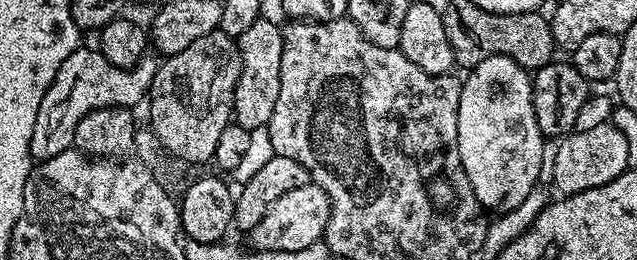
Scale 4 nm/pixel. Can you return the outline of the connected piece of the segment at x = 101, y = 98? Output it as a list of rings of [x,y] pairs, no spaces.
[[[79,47],[76,51],[72,51],[72,55],[68,55],[68,59],[64,59],[64,63],[60,63],[60,71],[56,71],[56,75],[40,103],[40,111],[36,115],[36,127],[32,129],[31,158],[35,162],[41,163],[68,151],[74,145],[76,127],[79,126],[80,119],[84,119],[84,115],[88,115],[92,111],[113,108],[130,109],[135,107],[134,105],[140,104],[142,100],[143,104],[147,100],[159,66],[159,62],[153,61],[152,57],[144,56],[132,68],[121,69],[108,63],[108,59],[104,59],[104,55],[97,48]]]

